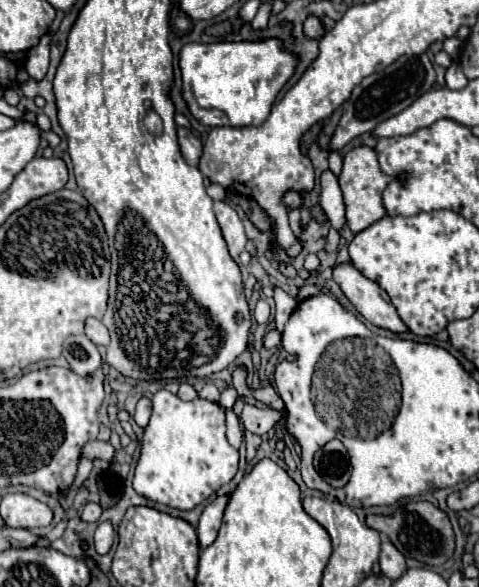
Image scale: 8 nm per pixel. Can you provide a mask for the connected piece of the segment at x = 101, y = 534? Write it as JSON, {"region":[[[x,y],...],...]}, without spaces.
{"region":[[[101,522],[99,528],[95,530],[95,548],[97,548],[99,554],[109,552],[109,548],[111,548],[111,538],[113,538],[111,524],[109,524],[109,522]]]}

